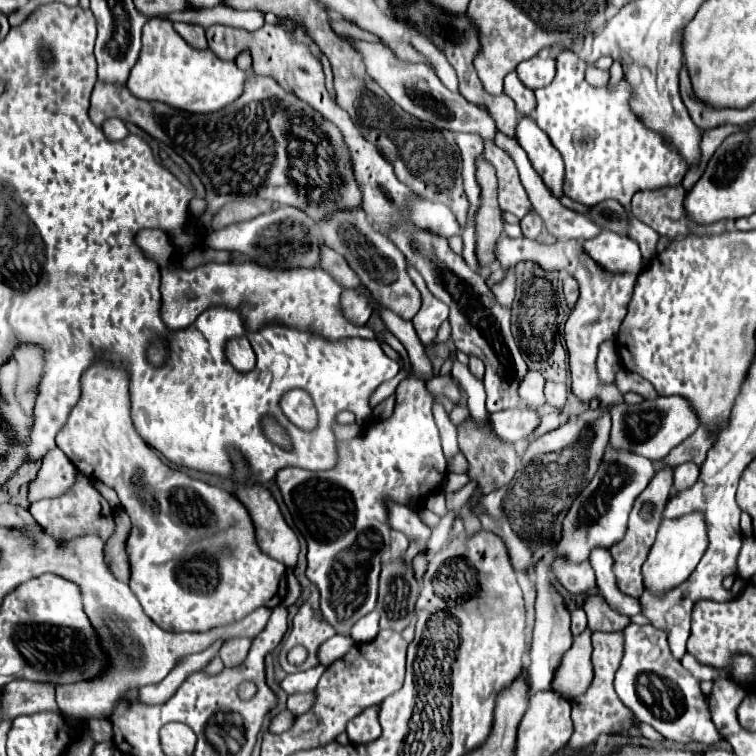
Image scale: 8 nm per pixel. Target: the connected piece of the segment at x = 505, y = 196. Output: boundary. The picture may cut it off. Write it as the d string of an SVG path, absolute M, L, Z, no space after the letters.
M485 139L485 149L483 149L483 159L495 167L497 173L497 203L503 211L511 211L519 219L523 219L529 213L535 213L525 187L521 185L517 167L513 159L501 151L495 141Z

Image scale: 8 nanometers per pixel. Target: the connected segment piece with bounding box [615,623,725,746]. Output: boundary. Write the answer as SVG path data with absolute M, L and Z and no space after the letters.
M629 625L623 629L625 651L615 673L615 691L633 715L651 725L663 737L673 741L695 741L712 746L725 740L711 723L707 699L701 695L699 683L681 667L677 659L669 659L667 635L649 625Z

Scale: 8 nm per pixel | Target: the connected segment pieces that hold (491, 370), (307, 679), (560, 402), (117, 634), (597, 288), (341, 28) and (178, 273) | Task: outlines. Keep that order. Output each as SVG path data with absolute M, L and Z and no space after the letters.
M397 231L397 235L389 235L389 239L407 257L407 261L421 271L429 291L449 305L449 323L453 329L451 337L457 349L467 355L477 355L485 363L487 411L495 413L503 409L517 409L521 403L519 383L525 379L523 375L527 375L529 369L511 335L511 309L497 301L487 283L467 267L461 255L455 255L449 249L445 239L425 235L425 231Z
M315 667L315 669L309 669L309 671L303 671L303 673L295 673L295 675L287 675L283 681L281 681L281 689L287 693L287 695L293 695L297 691L309 691L313 689L321 675L325 673L325 667Z
M547 383L545 385L545 395L547 395L547 403L555 409L563 409L565 401L567 401L567 385L561 385L561 383Z
M103 547L101 557L93 557L93 561L81 561L81 587L85 587L85 607L89 607L89 619L97 627L97 635L109 651L111 657L111 673L97 683L79 683L69 687L57 687L57 705L59 709L77 719L91 719L91 717L107 717L109 707L113 707L113 699L121 695L121 691L129 687L143 687L149 683L159 683L169 675L169 671L187 655L199 653L207 649L215 639L233 639L233 637L255 637L267 625L271 609L259 607L247 617L237 623L213 627L201 633L171 633L157 627L141 609L135 593L127 583L121 583L103 561Z
M503 237L495 243L493 253L501 269L509 269L511 265L517 265L519 261L535 261L547 271L551 269L565 271L577 279L579 289L581 289L581 305L573 307L573 313L569 315L565 323L565 343L567 343L567 353L569 353L573 393L583 401L591 401L591 397L597 395L601 403L621 403L623 395L619 393L615 385L599 383L595 359L597 359L599 345L607 339L617 337L617 331L627 313L627 303L633 293L633 283L637 277L635 275L605 275L605 271L601 271L597 263L593 263L589 255L585 255L581 243L577 241L557 241L555 245L539 245L537 241L531 241L525 237L519 237L519 239Z
M347 19L333 21L331 27L333 27L333 31L335 31L337 35L355 35L355 39L369 39L371 42L381 41L377 36L373 35L373 33L369 33L369 31L365 31L365 29L361 29L361 27L357 27L355 23L351 23L351 21L347 21Z
M255 261L243 263L209 262L194 269L169 269L161 279L163 293L163 319L169 329L185 329L197 319L197 315L211 307L211 303L225 303L227 307L241 307L249 327L261 327L265 319L285 319L295 327L313 327L329 339L363 337L375 339L375 333L367 325L351 323L341 307L343 287L321 267L313 269L269 269Z

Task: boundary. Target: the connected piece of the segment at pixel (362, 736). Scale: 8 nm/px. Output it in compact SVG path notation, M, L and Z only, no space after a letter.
M369 707L361 715L357 715L355 721L349 723L347 735L351 743L369 743L375 741L381 735L381 725L377 719L377 707Z

